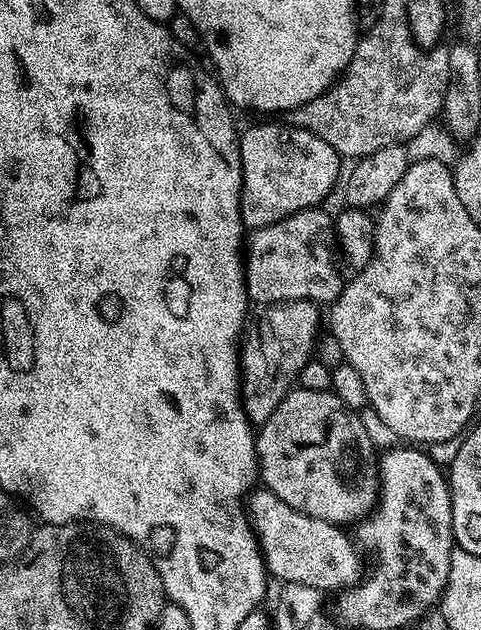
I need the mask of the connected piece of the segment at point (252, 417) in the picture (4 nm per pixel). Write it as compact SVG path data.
M307 298L294 302L274 302L260 307L257 315L248 319L239 346L241 364L241 407L250 422L266 422L283 401L285 395L294 389L299 368L314 357L317 339L323 330L323 314L318 303Z

